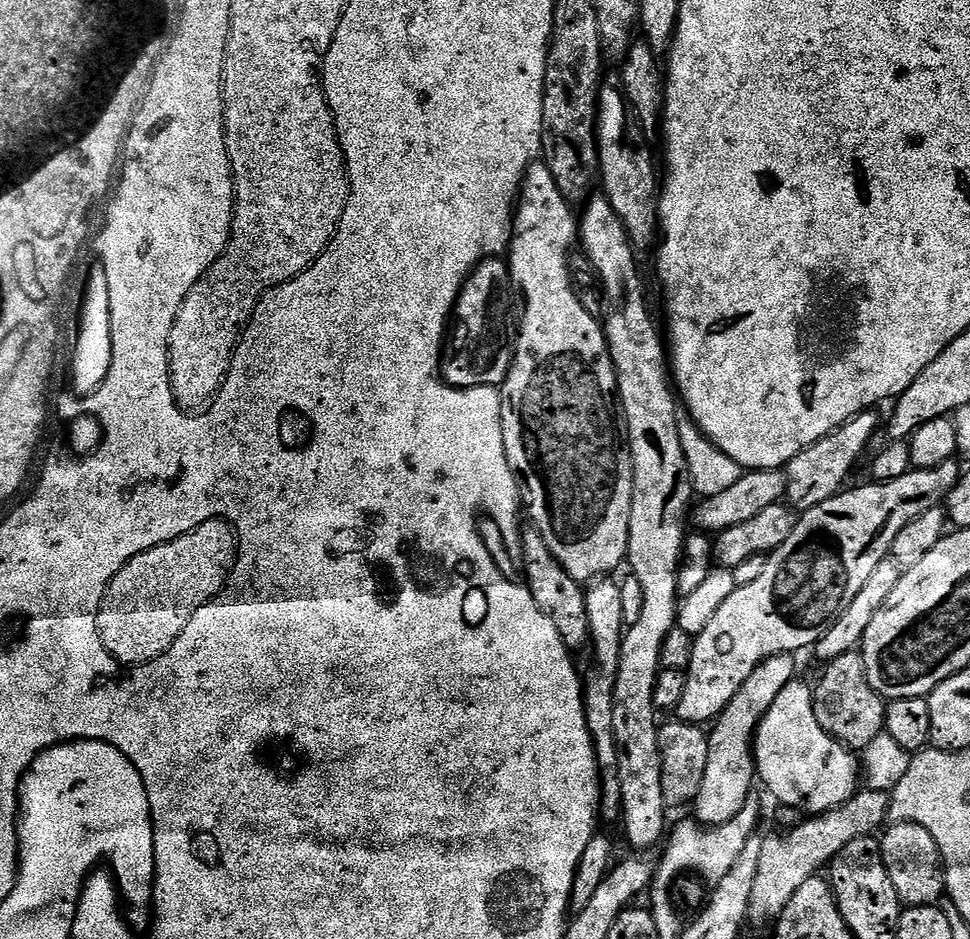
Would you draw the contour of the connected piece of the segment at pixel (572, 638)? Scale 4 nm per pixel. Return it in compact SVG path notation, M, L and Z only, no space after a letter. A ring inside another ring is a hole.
M530 528L521 533L522 574L531 596L538 602L539 608L558 630L563 644L569 651L576 652L589 645L589 622L585 614L585 591L579 581L570 578L564 567L550 554L540 532Z

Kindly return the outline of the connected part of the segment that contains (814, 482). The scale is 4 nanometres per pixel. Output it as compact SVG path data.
M872 410L859 412L845 424L814 442L806 450L797 454L786 466L788 491L786 500L797 513L808 512L814 506L826 502L845 487L844 479L852 472L856 459L868 448L872 435L876 432L880 420Z

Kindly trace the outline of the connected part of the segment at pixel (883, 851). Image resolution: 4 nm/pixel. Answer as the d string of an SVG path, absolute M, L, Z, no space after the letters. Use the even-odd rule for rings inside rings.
M892 822L883 829L879 842L880 856L890 874L890 882L894 882L894 890L900 895L900 899L905 905L935 905L939 901L936 899L940 895L942 897L945 895L946 877L942 871L940 851L930 830L910 822L901 824Z

